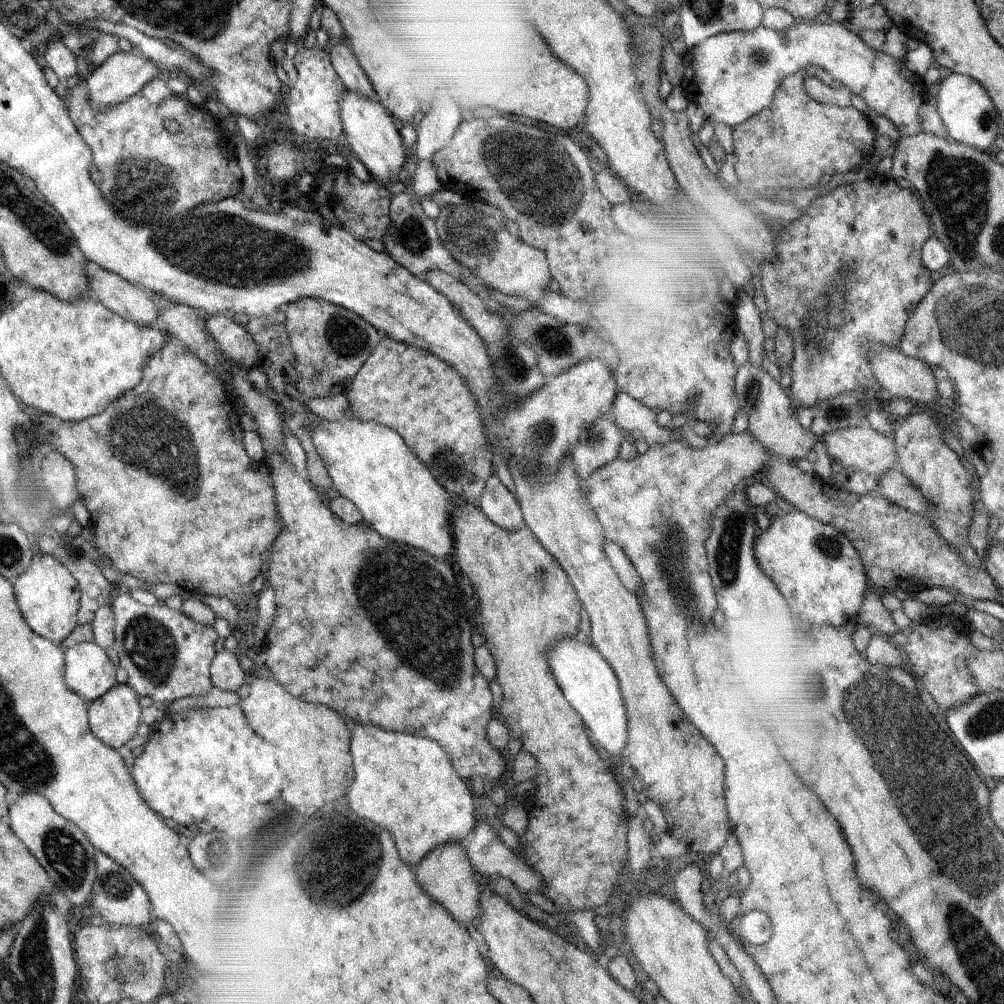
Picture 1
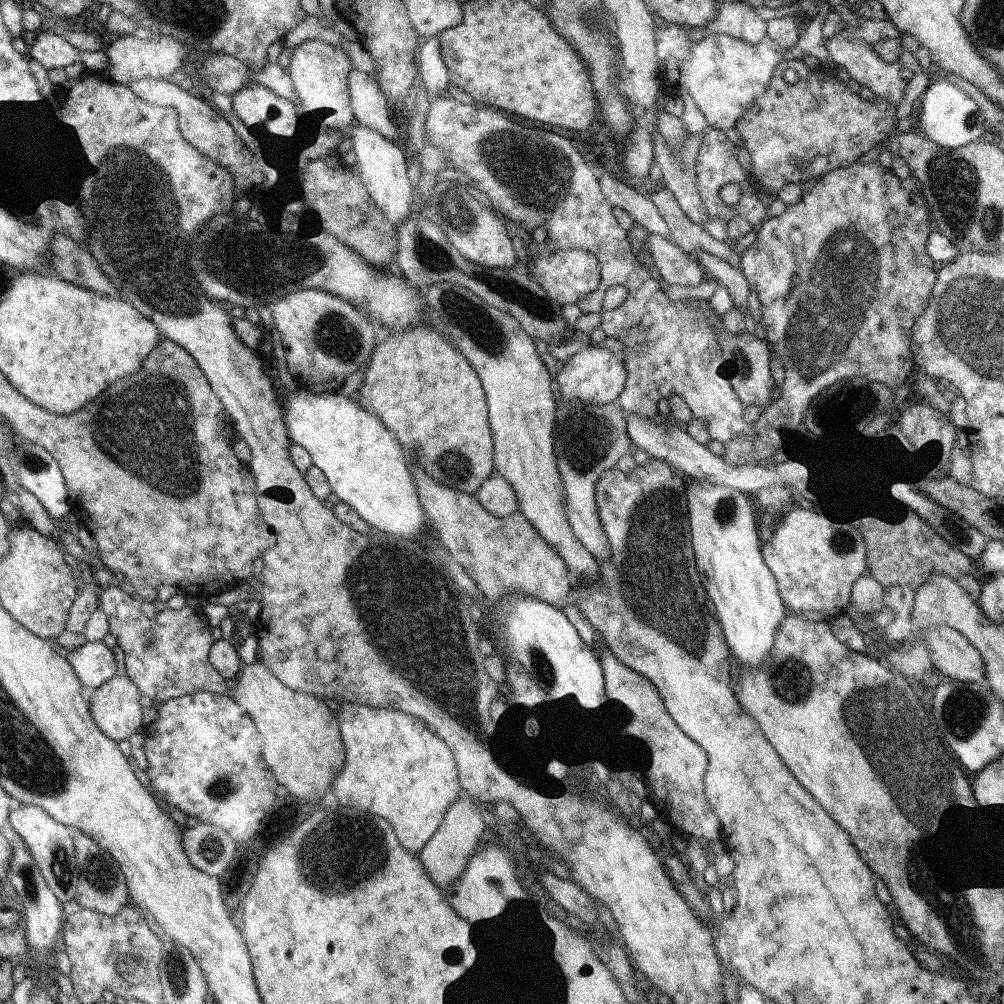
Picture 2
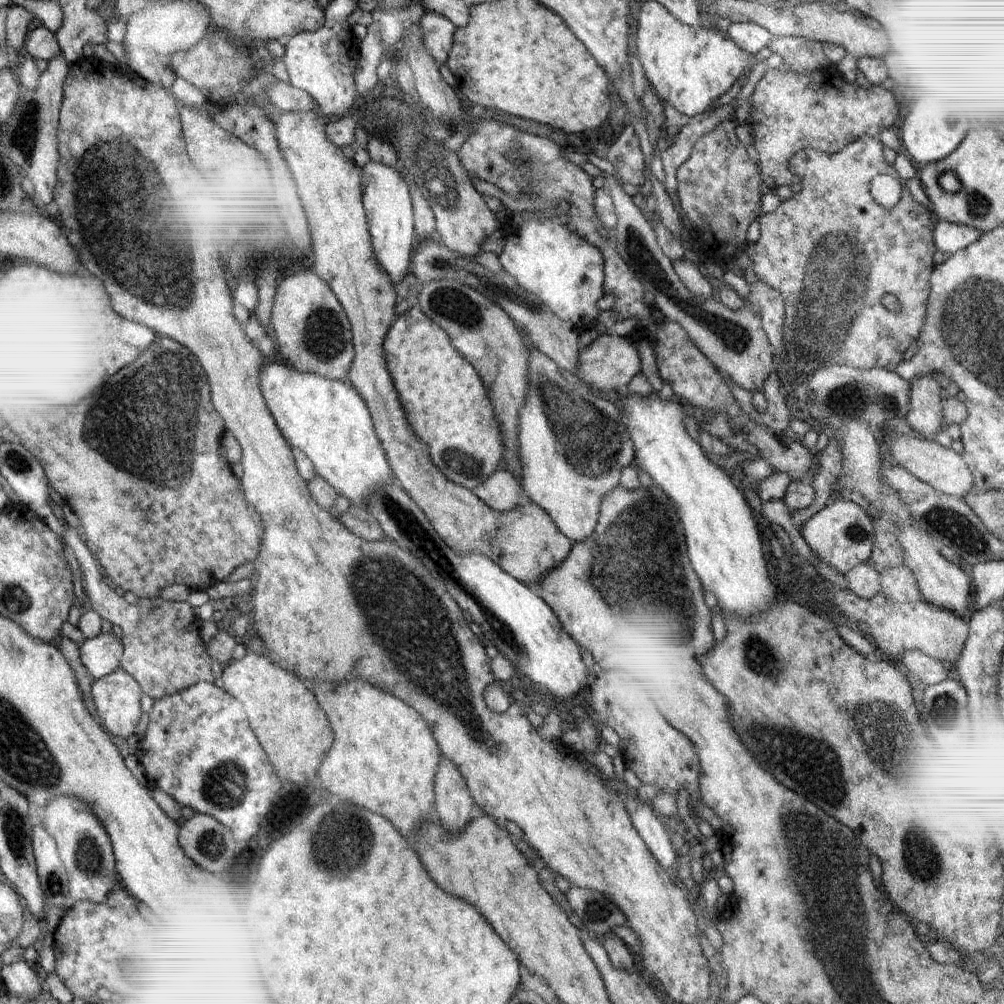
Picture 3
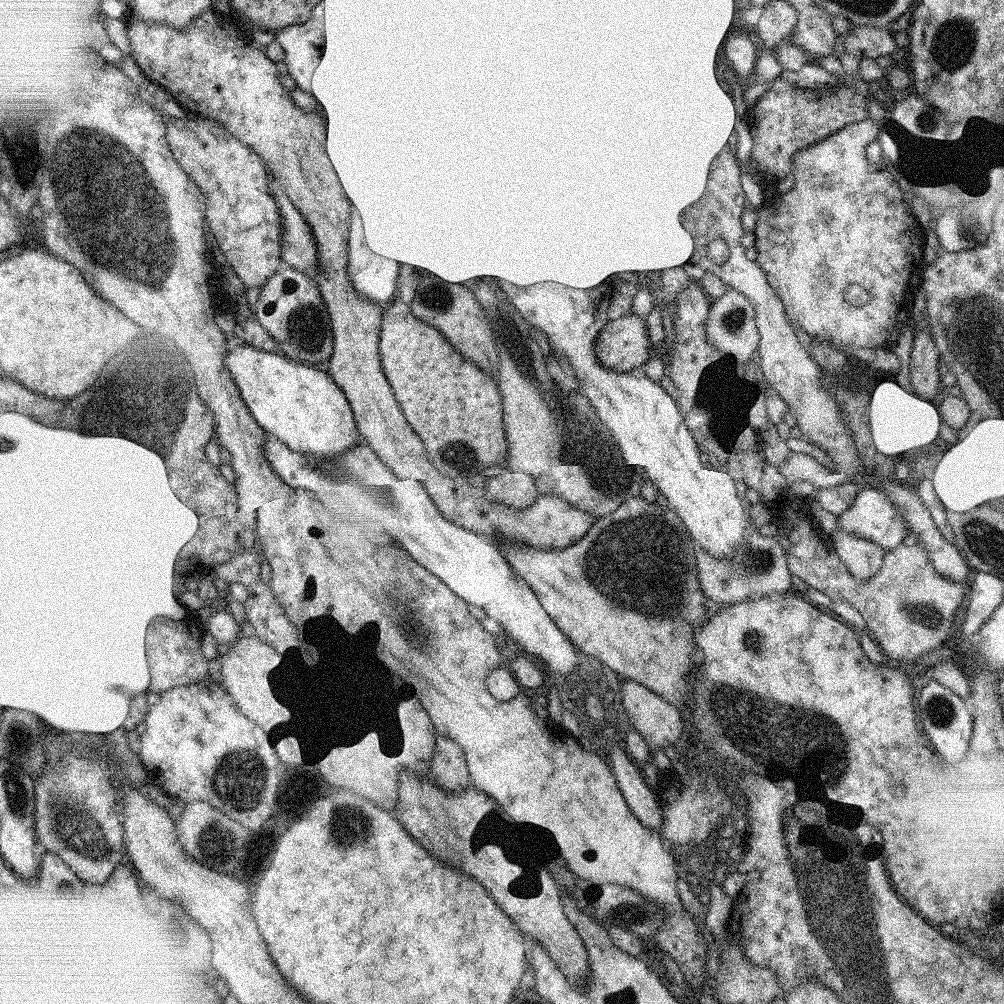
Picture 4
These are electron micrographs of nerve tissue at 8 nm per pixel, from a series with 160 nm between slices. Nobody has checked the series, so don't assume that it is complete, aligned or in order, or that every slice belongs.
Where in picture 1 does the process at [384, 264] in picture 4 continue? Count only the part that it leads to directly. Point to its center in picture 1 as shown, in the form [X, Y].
[370, 131]

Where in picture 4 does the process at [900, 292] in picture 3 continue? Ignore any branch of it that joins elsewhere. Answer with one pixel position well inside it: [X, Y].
[846, 222]

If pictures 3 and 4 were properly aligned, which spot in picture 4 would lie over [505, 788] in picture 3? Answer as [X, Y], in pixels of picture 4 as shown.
[514, 787]

